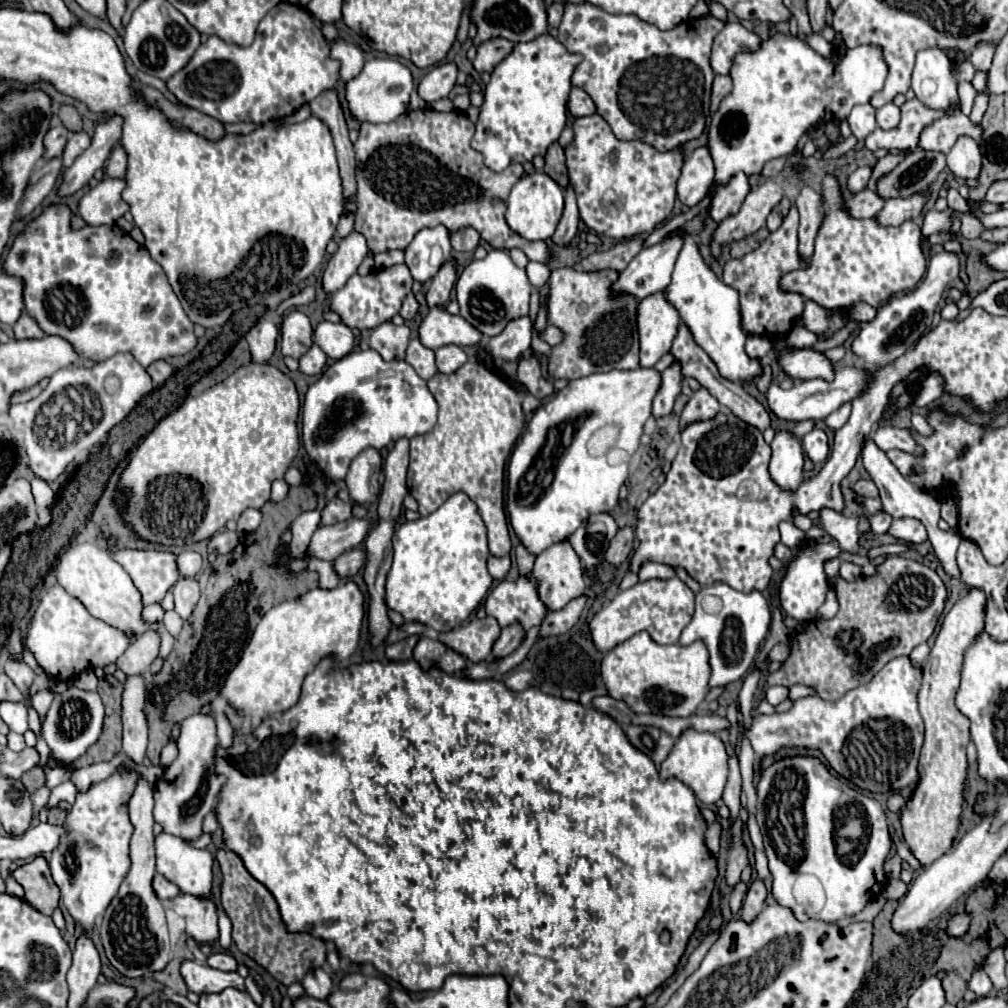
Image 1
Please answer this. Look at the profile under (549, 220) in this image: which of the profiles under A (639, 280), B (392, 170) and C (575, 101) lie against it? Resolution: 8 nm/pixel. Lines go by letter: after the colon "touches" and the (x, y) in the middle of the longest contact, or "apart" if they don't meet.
A: apart
B: touches (507, 222)
C: apart

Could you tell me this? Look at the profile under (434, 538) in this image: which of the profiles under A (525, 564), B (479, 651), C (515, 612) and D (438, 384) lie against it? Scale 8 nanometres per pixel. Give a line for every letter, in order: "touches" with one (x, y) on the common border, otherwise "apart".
A: apart
B: touches (457, 626)
C: touches (487, 594)
D: touches (477, 511)

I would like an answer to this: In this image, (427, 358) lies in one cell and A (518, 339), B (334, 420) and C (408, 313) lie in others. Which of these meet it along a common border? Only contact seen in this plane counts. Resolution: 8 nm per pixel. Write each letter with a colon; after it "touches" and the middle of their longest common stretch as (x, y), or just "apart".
A: apart
B: touches (415, 371)
C: apart

